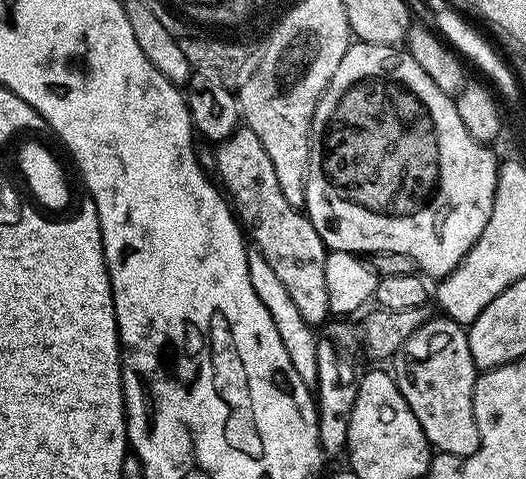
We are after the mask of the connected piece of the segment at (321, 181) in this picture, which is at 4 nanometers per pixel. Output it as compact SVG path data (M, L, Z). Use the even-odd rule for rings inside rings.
M352 43L345 58L341 58L341 66L337 66L337 74L329 82L321 102L317 102L317 110L313 114L311 127L311 157L309 158L309 174L305 188L305 214L313 222L317 234L328 249L336 252L354 252L356 254L376 254L392 252L405 254L413 260L416 269L424 277L444 278L459 267L469 254L471 247L481 237L490 214L494 208L495 190L498 186L500 161L495 161L491 148L479 143L466 129L465 123L458 116L456 101L438 88L433 80L422 69L422 66L406 51L389 44Z

